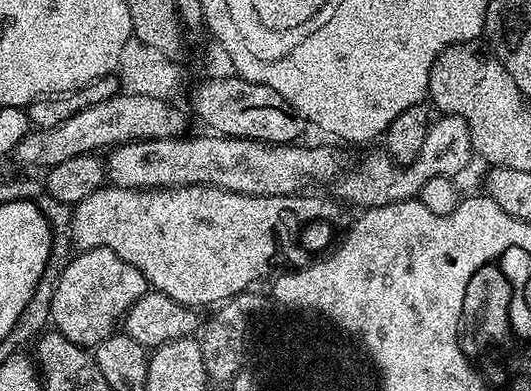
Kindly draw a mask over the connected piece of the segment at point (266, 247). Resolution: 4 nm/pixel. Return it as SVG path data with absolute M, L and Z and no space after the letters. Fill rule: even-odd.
M106 184L91 192L87 200L72 207L71 232L78 251L91 248L111 248L127 264L139 268L152 289L171 296L179 304L202 308L212 302L224 303L246 293L252 282L265 274L269 261L280 252L281 246L294 241L294 232L321 219L333 220L338 203L332 197L312 198L312 193L283 196L251 196L221 190L217 186L172 186L169 190L132 190Z

